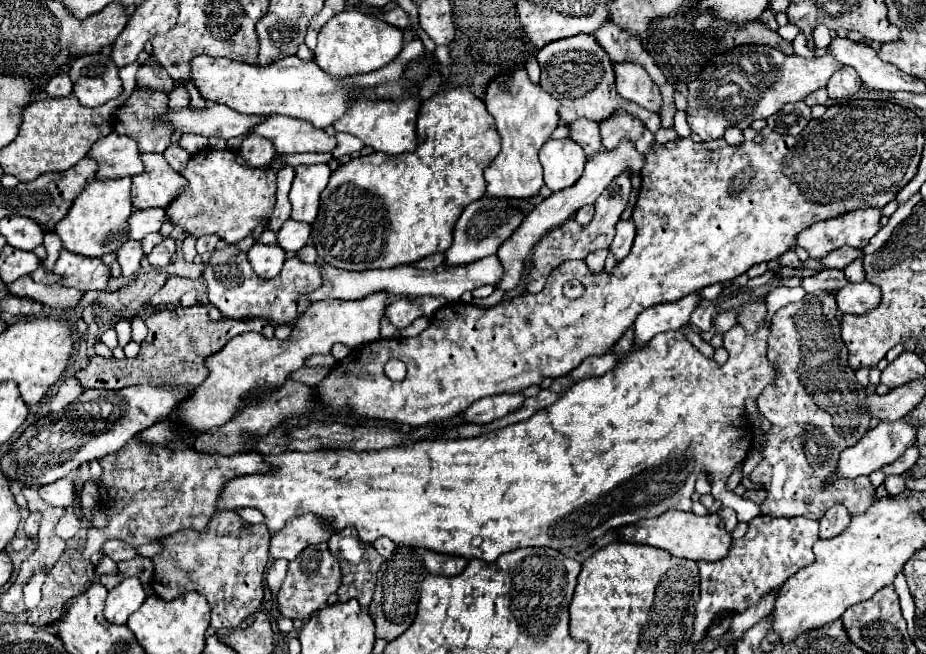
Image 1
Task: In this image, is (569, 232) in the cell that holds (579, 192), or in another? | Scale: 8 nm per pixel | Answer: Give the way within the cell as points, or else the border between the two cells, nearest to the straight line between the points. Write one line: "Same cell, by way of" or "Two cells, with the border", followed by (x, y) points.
Two cells, with the border (529, 261), (531, 252), (544, 238), (544, 235), (556, 230), (570, 219), (575, 218)

